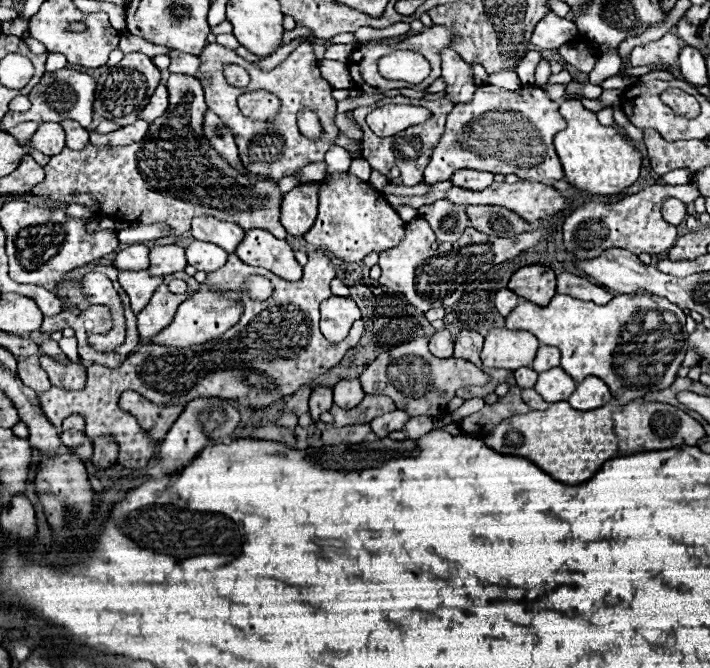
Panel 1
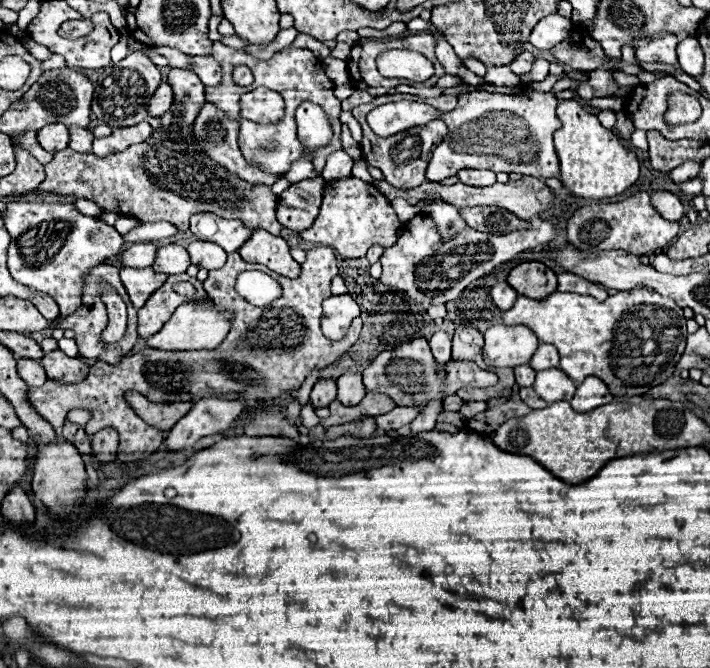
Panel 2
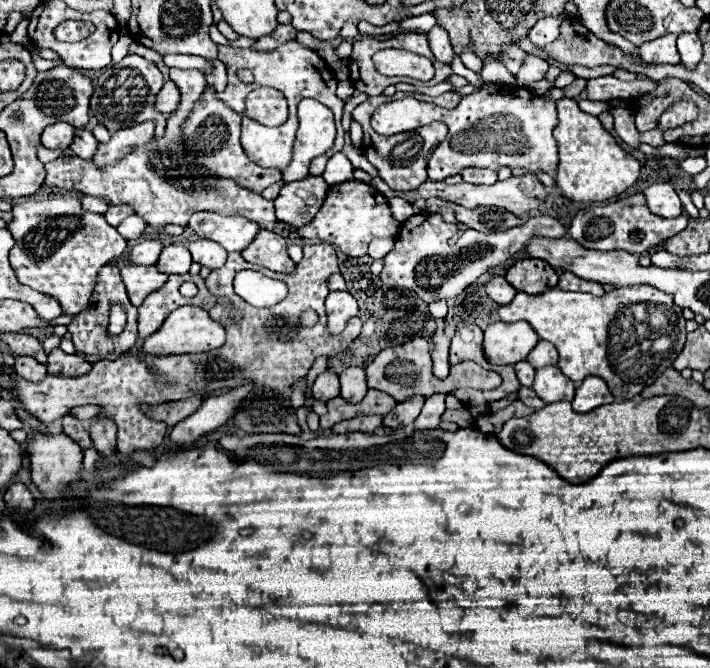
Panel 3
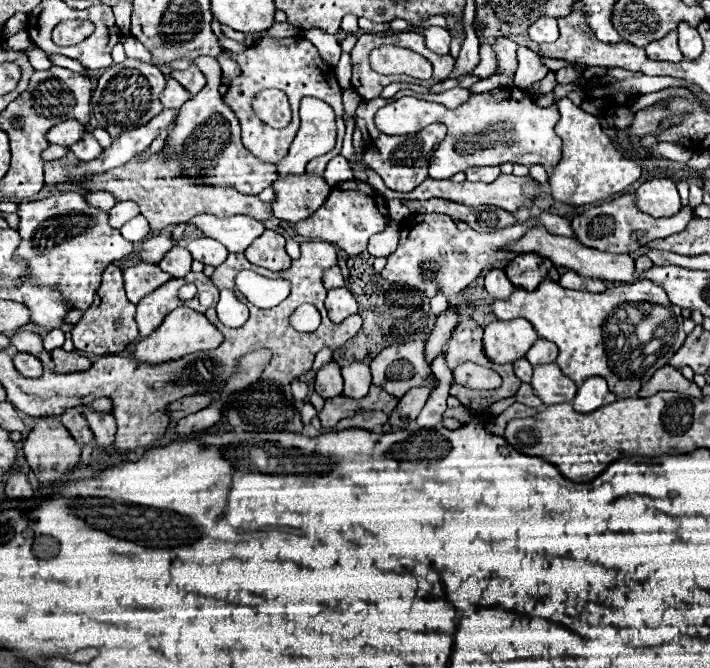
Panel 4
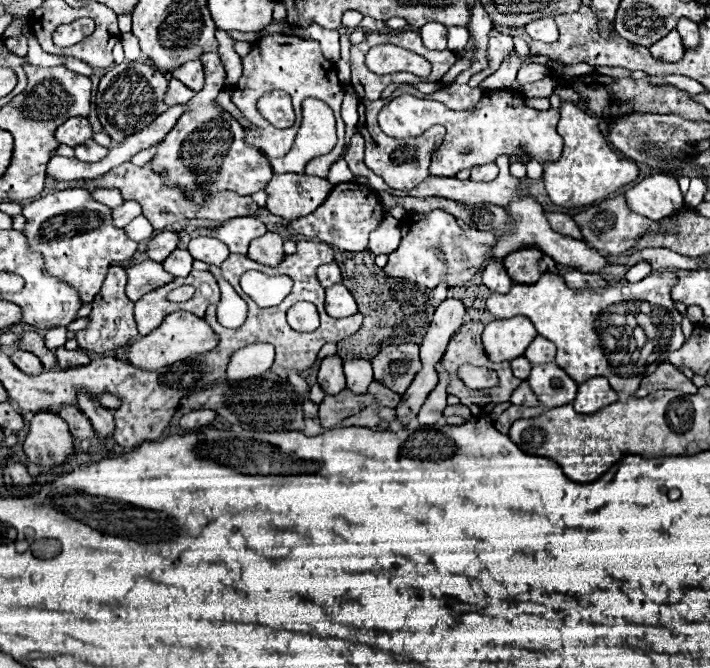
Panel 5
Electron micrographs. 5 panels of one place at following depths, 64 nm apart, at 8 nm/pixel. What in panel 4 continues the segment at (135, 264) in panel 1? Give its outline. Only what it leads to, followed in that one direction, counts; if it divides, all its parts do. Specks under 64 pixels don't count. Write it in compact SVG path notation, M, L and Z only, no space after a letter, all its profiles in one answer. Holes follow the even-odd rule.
M154 236L142 242L142 246L138 248L138 258L142 262L152 262L158 264L162 260L162 256L174 246L174 242L168 236Z

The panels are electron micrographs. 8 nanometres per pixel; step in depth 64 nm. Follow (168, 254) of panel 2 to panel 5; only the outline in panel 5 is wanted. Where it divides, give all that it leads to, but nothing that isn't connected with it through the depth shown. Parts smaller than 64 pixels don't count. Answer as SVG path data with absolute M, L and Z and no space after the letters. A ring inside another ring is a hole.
M176 248L164 262L162 262L162 266L164 266L164 270L168 270L168 272L172 272L172 276L180 276L180 278L184 278L184 276L188 276L190 274L190 270L192 270L192 256L190 256L190 252L188 250L180 250L180 248Z

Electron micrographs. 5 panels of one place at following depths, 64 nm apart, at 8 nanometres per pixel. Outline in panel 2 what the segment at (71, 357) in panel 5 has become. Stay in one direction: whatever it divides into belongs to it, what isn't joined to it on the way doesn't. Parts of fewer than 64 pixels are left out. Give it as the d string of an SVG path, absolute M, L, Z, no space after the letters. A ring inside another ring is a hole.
M60 350L46 354L40 364L44 364L48 378L56 382L76 384L88 376L88 366L82 362L82 358L70 358Z

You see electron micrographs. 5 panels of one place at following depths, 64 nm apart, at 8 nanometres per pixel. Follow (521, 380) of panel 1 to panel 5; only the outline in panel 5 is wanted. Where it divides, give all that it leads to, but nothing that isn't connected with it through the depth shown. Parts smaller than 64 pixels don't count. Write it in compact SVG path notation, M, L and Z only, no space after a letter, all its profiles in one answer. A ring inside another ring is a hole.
M520 356L520 358L514 358L514 360L512 360L512 372L514 372L514 376L516 376L516 378L526 380L526 378L530 376L530 370L532 370L532 364L530 364L524 356Z

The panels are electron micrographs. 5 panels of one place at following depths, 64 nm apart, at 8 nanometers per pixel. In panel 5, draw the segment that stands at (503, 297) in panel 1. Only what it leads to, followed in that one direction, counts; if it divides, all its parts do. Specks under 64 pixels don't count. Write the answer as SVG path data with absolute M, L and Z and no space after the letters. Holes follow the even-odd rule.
M492 260L484 272L482 272L482 280L484 280L484 286L490 290L490 292L508 292L508 288L512 288L512 280L510 276L506 274L506 268L502 264L498 264L496 260Z

